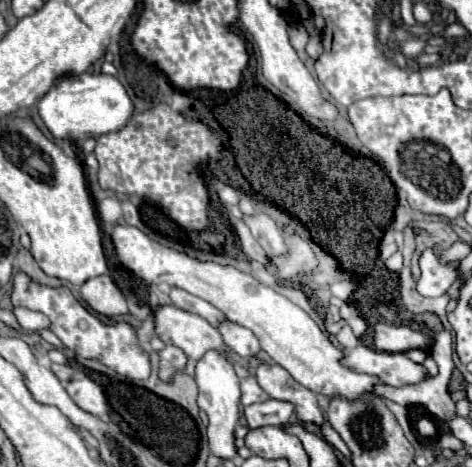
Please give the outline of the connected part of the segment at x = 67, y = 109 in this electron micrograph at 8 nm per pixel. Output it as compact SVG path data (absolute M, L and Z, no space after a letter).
M86 72L80 76L64 76L62 80L58 80L58 84L52 86L52 90L38 102L38 112L46 128L56 138L96 138L106 132L116 132L128 122L128 118L132 116L132 100L118 78Z

